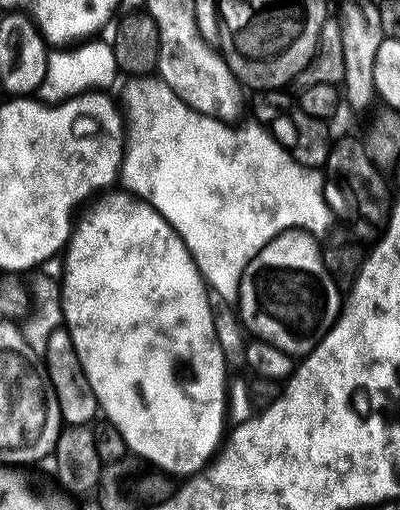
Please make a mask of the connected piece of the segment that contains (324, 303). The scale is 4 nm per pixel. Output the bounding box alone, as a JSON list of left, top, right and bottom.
[237,229,344,355]

